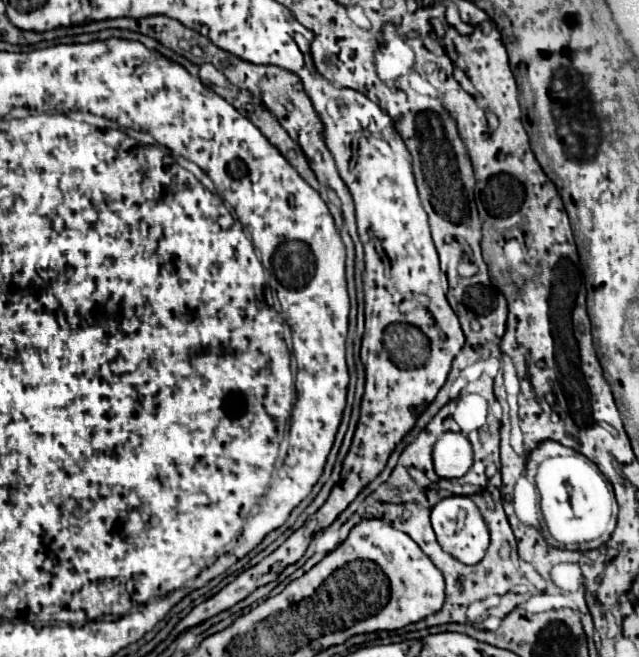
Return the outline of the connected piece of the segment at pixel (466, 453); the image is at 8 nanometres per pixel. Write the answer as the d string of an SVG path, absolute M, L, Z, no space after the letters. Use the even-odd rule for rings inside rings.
M445 433L433 449L435 467L471 467L473 447L463 433Z

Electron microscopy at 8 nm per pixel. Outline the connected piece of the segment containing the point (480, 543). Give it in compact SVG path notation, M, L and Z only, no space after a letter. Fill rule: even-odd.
M467 497L441 499L431 511L431 523L433 523L437 541L443 547L443 551L453 555L457 561L461 561L465 565L475 565L483 559L483 555L489 547L489 529L481 517L481 511L477 509L477 505L471 499L467 499Z

